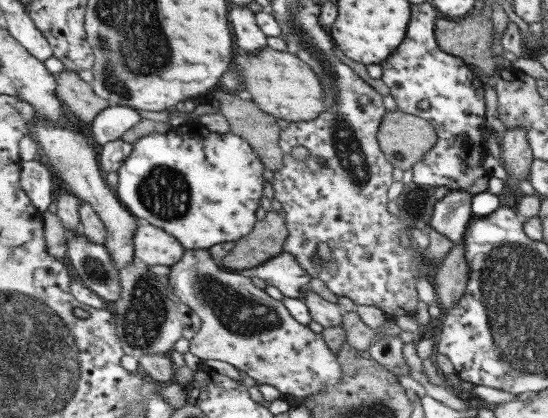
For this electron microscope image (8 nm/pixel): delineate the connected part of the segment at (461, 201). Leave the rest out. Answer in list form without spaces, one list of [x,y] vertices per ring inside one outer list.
[[[450,189],[435,205],[430,228],[443,233],[455,244],[464,242],[467,226],[472,220],[469,208],[471,193],[463,189]]]

